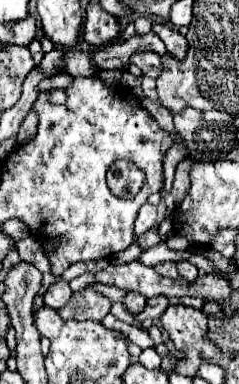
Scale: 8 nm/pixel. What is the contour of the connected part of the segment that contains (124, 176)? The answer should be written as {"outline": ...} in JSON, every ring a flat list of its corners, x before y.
{"outline":[[116,160,114,168,108,171,107,184,116,197,133,199,144,184,144,172,140,172,140,168,136,164,132,164,130,160]]}

